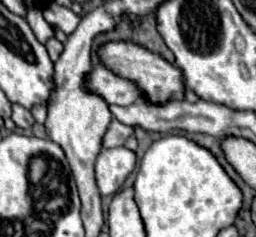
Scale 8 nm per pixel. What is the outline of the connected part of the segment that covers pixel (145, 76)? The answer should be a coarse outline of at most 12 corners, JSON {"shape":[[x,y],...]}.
{"shape":[[108,42],[100,60],[150,102],[182,100],[182,72],[132,42]]}

